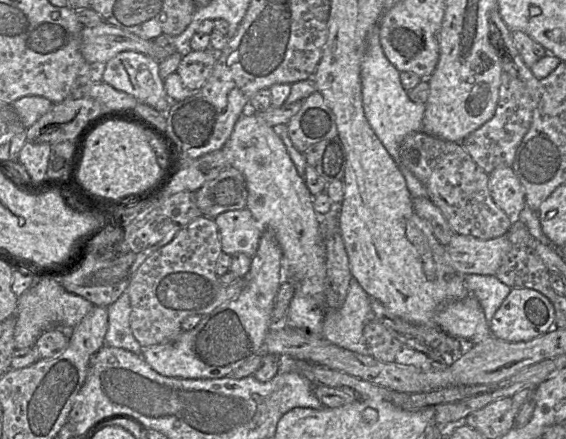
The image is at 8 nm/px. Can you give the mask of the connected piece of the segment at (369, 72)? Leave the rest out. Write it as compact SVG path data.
M379 22L367 37L367 49L361 64L361 82L364 112L372 130L398 164L411 196L428 197L425 186L402 164L399 152L399 146L407 134L422 130L426 105L412 101L402 86L400 71L389 61L380 45Z

